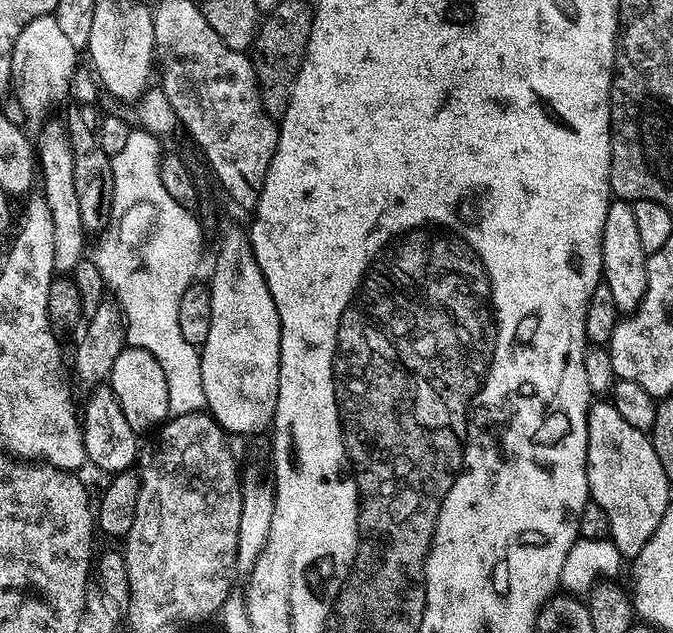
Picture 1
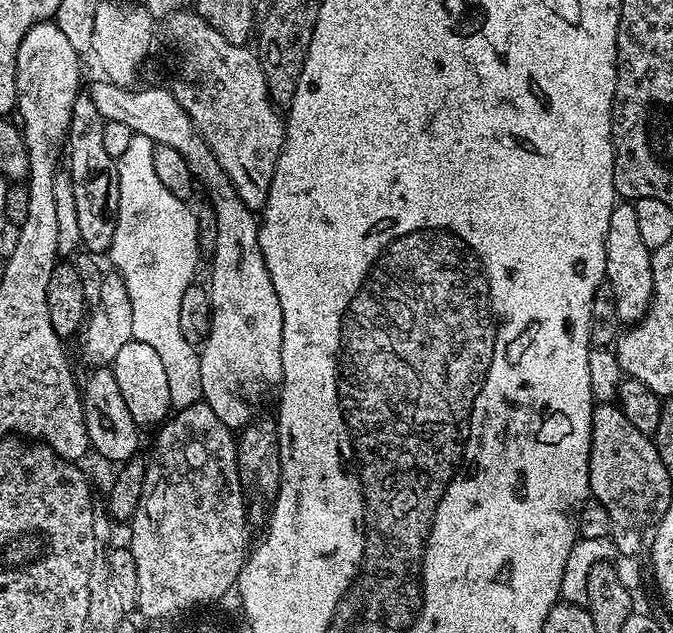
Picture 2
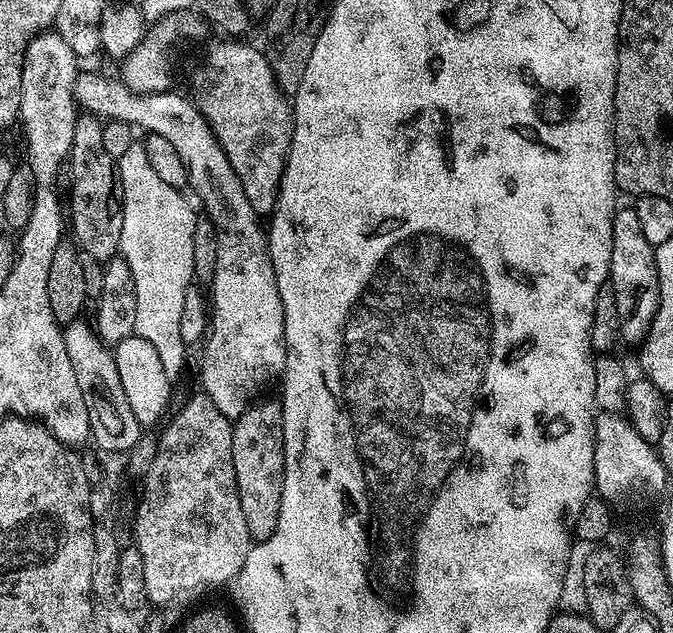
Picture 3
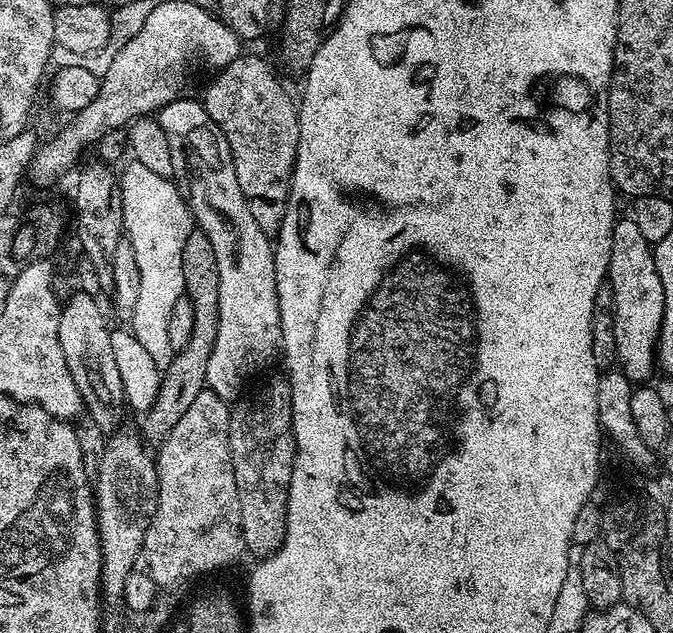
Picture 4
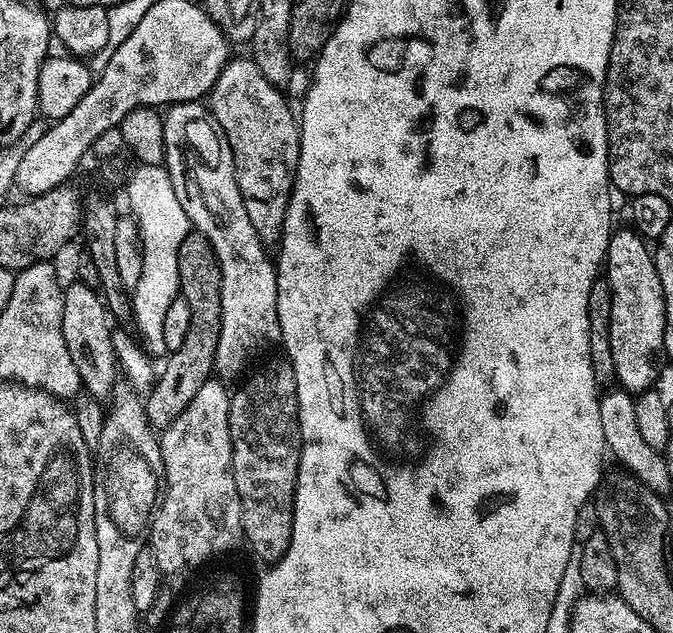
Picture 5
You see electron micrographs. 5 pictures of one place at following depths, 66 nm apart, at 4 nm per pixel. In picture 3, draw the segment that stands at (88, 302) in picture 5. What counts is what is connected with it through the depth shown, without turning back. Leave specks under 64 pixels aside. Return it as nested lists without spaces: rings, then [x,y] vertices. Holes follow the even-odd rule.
[[[84,318],[70,321],[63,325],[67,357],[74,368],[74,375],[82,390],[83,401],[89,411],[89,430],[91,443],[104,454],[127,454],[131,452],[134,442],[138,442],[142,427],[134,416],[122,381],[118,376],[113,349],[101,340],[99,333]]]

